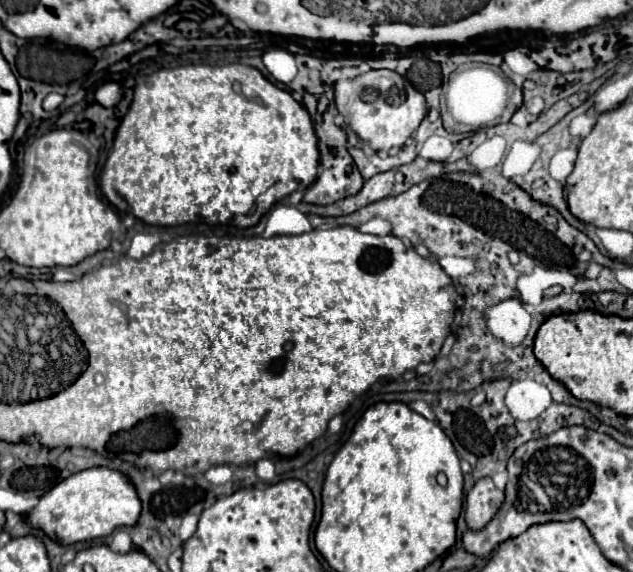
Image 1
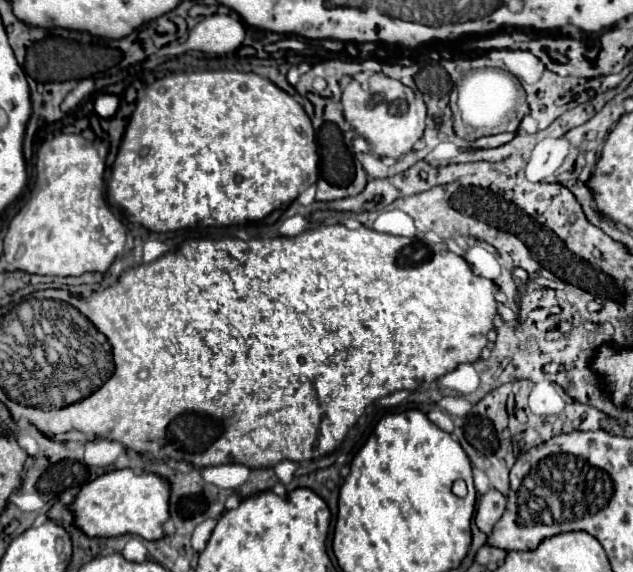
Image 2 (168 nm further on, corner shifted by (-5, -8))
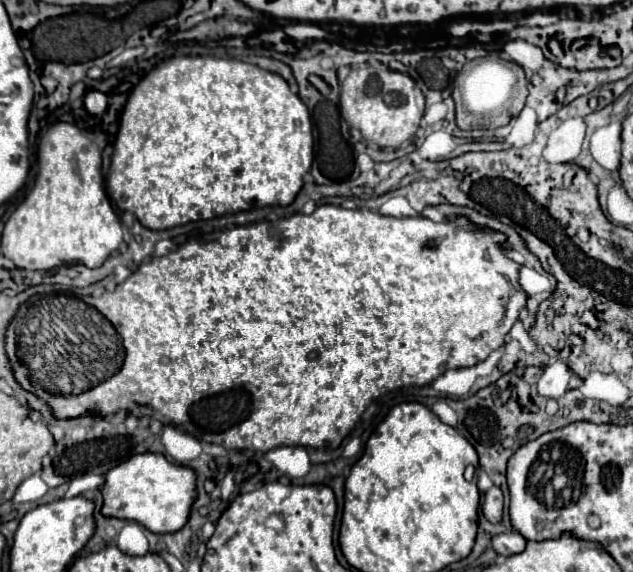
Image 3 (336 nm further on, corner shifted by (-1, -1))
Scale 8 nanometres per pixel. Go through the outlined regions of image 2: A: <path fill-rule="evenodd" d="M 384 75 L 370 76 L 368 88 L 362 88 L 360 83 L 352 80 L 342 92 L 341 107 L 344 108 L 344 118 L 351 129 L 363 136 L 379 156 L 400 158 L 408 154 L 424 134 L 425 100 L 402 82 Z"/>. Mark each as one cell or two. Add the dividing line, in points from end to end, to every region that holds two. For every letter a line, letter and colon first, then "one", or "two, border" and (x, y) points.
A: one

